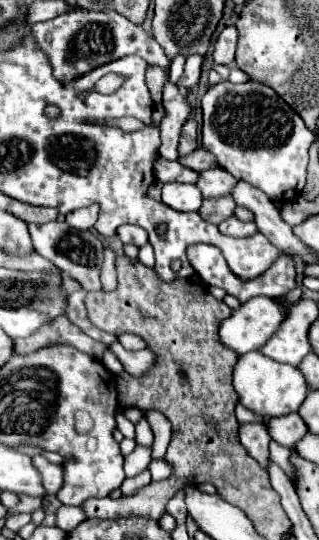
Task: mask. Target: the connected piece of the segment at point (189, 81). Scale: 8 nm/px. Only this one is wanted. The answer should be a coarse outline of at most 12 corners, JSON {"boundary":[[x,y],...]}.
{"boundary":[[188,56],[184,74],[176,84],[192,88],[200,78],[202,56]]}

